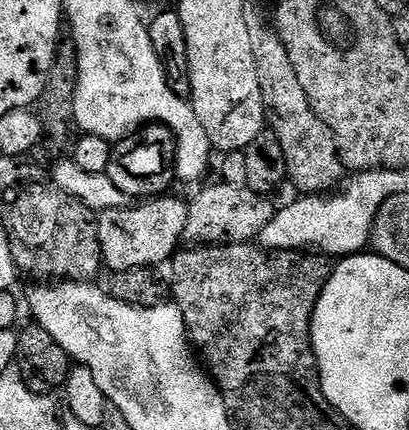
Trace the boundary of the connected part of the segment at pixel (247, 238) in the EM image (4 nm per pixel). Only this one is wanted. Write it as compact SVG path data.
M219 183L202 190L189 202L189 223L183 238L193 246L213 246L223 243L247 243L259 238L276 205L269 196L257 194L247 186Z

